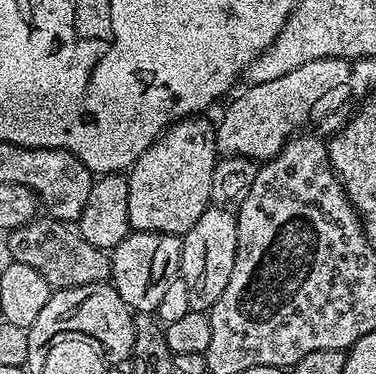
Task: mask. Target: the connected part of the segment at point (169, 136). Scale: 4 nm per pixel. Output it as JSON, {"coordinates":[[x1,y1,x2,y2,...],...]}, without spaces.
{"coordinates":[[203,114,186,116,178,120,170,128,157,137,156,140,143,151,141,158,131,165,127,176,129,186,129,222,137,232,164,232,170,236,182,237,205,214,205,210,212,203,211,187,213,186,213,170,219,147,215,141,216,125,207,121]]}

